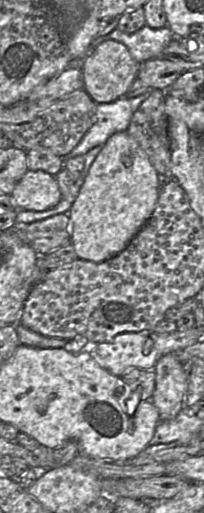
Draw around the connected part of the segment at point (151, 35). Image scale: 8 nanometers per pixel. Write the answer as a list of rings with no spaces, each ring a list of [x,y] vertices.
[[[147,24],[134,33],[125,33],[115,29],[107,35],[96,37],[91,49],[105,40],[115,40],[123,43],[130,51],[134,60],[143,63],[154,58],[161,58],[164,48],[175,37],[168,26],[153,29]]]

